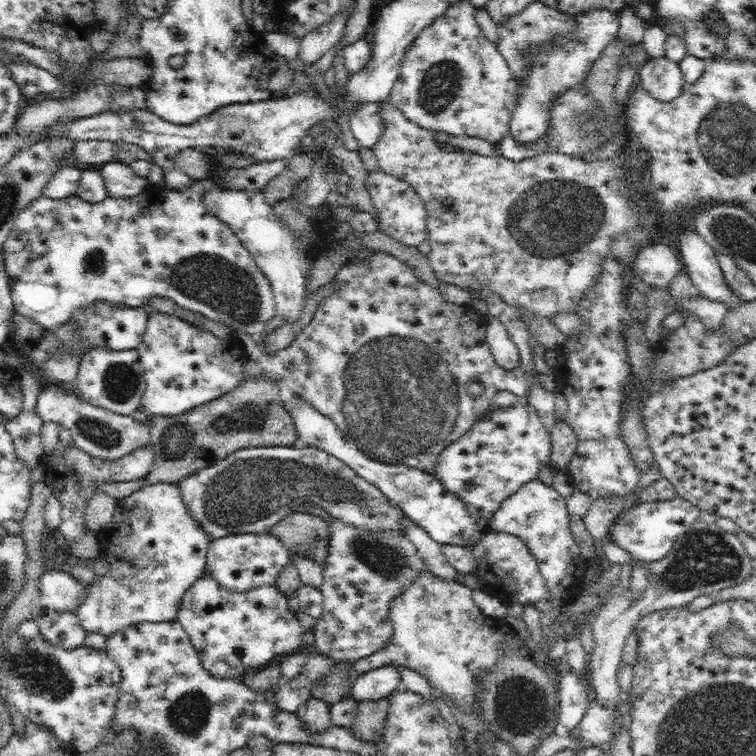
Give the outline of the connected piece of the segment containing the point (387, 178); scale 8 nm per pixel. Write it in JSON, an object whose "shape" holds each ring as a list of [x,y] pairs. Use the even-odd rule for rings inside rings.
{"shape":[[[379,170],[368,172],[365,187],[371,202],[378,210],[377,221],[384,234],[406,246],[418,246],[427,239],[427,213],[424,202],[408,182]]]}

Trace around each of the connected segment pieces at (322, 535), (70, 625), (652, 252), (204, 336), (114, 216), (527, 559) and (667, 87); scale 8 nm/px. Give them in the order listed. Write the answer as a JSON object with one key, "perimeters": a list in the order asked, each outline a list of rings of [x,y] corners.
{"perimeters":[[[[292,512],[284,516],[282,520],[279,520],[278,524],[274,524],[267,532],[276,535],[280,539],[284,548],[288,551],[290,561],[294,558],[294,555],[304,555],[305,558],[326,568],[330,533],[328,522],[322,520],[322,517],[310,515],[310,513]]],[[[46,607],[35,618],[39,633],[47,642],[72,650],[84,646],[87,632],[80,625],[77,614],[54,611]]],[[[648,242],[636,250],[633,272],[652,288],[669,288],[672,279],[684,266],[679,251],[663,243]]],[[[150,313],[142,342],[136,349],[146,381],[141,406],[147,417],[182,414],[220,398],[246,379],[244,352],[235,354],[230,349],[229,340],[222,340],[208,330],[200,330],[172,314]]],[[[213,177],[193,181],[193,183],[185,189],[176,191],[166,188],[155,188],[153,191],[143,190],[140,194],[133,197],[110,197],[107,196],[102,202],[89,203],[81,199],[78,195],[70,195],[61,199],[53,199],[44,195],[36,200],[32,200],[30,206],[26,206],[23,212],[16,217],[15,226],[12,228],[6,242],[3,244],[2,253],[4,253],[4,271],[8,275],[8,283],[10,283],[10,296],[15,306],[15,312],[31,318],[34,322],[41,324],[45,329],[55,329],[60,325],[71,320],[76,311],[85,309],[87,306],[93,305],[95,302],[112,302],[116,305],[126,305],[132,308],[142,307],[154,297],[170,297],[178,306],[199,312],[210,320],[222,322],[228,325],[232,330],[239,333],[244,332],[249,338],[259,341],[271,318],[277,314],[275,311],[275,296],[270,286],[270,281],[266,275],[260,270],[256,261],[251,258],[250,251],[244,247],[236,233],[214,217],[202,202],[201,196],[203,192],[212,189],[222,189],[223,186]]],[[[491,530],[470,549],[472,556],[474,556],[472,574],[480,581],[481,586],[488,584],[492,588],[506,588],[508,600],[512,600],[512,596],[514,596],[514,600],[524,606],[535,604],[543,598],[549,598],[546,580],[539,572],[538,562],[524,541],[515,534]]],[[[666,56],[650,57],[638,70],[637,80],[656,101],[672,101],[678,98],[684,87],[679,63]]]]}

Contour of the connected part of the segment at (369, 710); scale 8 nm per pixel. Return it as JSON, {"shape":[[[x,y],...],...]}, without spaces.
{"shape":[[[389,698],[382,700],[368,700],[368,702],[356,701],[355,717],[351,726],[354,736],[361,741],[374,742],[376,737],[381,737],[382,725],[387,719],[390,707]]]}

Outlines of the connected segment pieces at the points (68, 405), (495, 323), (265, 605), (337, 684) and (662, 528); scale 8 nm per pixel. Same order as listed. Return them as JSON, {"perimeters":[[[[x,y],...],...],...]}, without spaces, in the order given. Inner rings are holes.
{"perimeters":[[[[58,384],[40,391],[36,400],[36,415],[42,419],[42,422],[52,421],[68,427],[74,445],[94,458],[120,460],[126,454],[134,452],[136,448],[145,445],[152,447],[149,423],[136,421],[132,415],[118,414],[101,406],[84,402],[73,391],[70,392],[64,388],[62,390]]],[[[490,315],[487,318],[487,343],[496,364],[502,369],[515,370],[521,366],[521,356],[518,355],[518,347],[510,339],[504,323],[496,316]]],[[[204,574],[189,589],[177,612],[177,622],[184,628],[196,652],[200,656],[203,667],[216,678],[241,678],[248,668],[266,666],[278,656],[285,656],[300,648],[305,631],[296,618],[296,612],[290,611],[288,597],[282,595],[276,586],[260,586],[248,592],[230,593],[222,590],[219,582],[212,576]]],[[[334,662],[334,668],[328,676],[320,678],[311,690],[311,696],[326,701],[330,707],[351,696],[349,671],[346,662]]],[[[678,494],[670,500],[634,504],[628,512],[618,514],[610,522],[606,538],[628,551],[636,560],[655,562],[666,557],[672,550],[673,543],[685,534],[699,516],[700,509]]]]}

